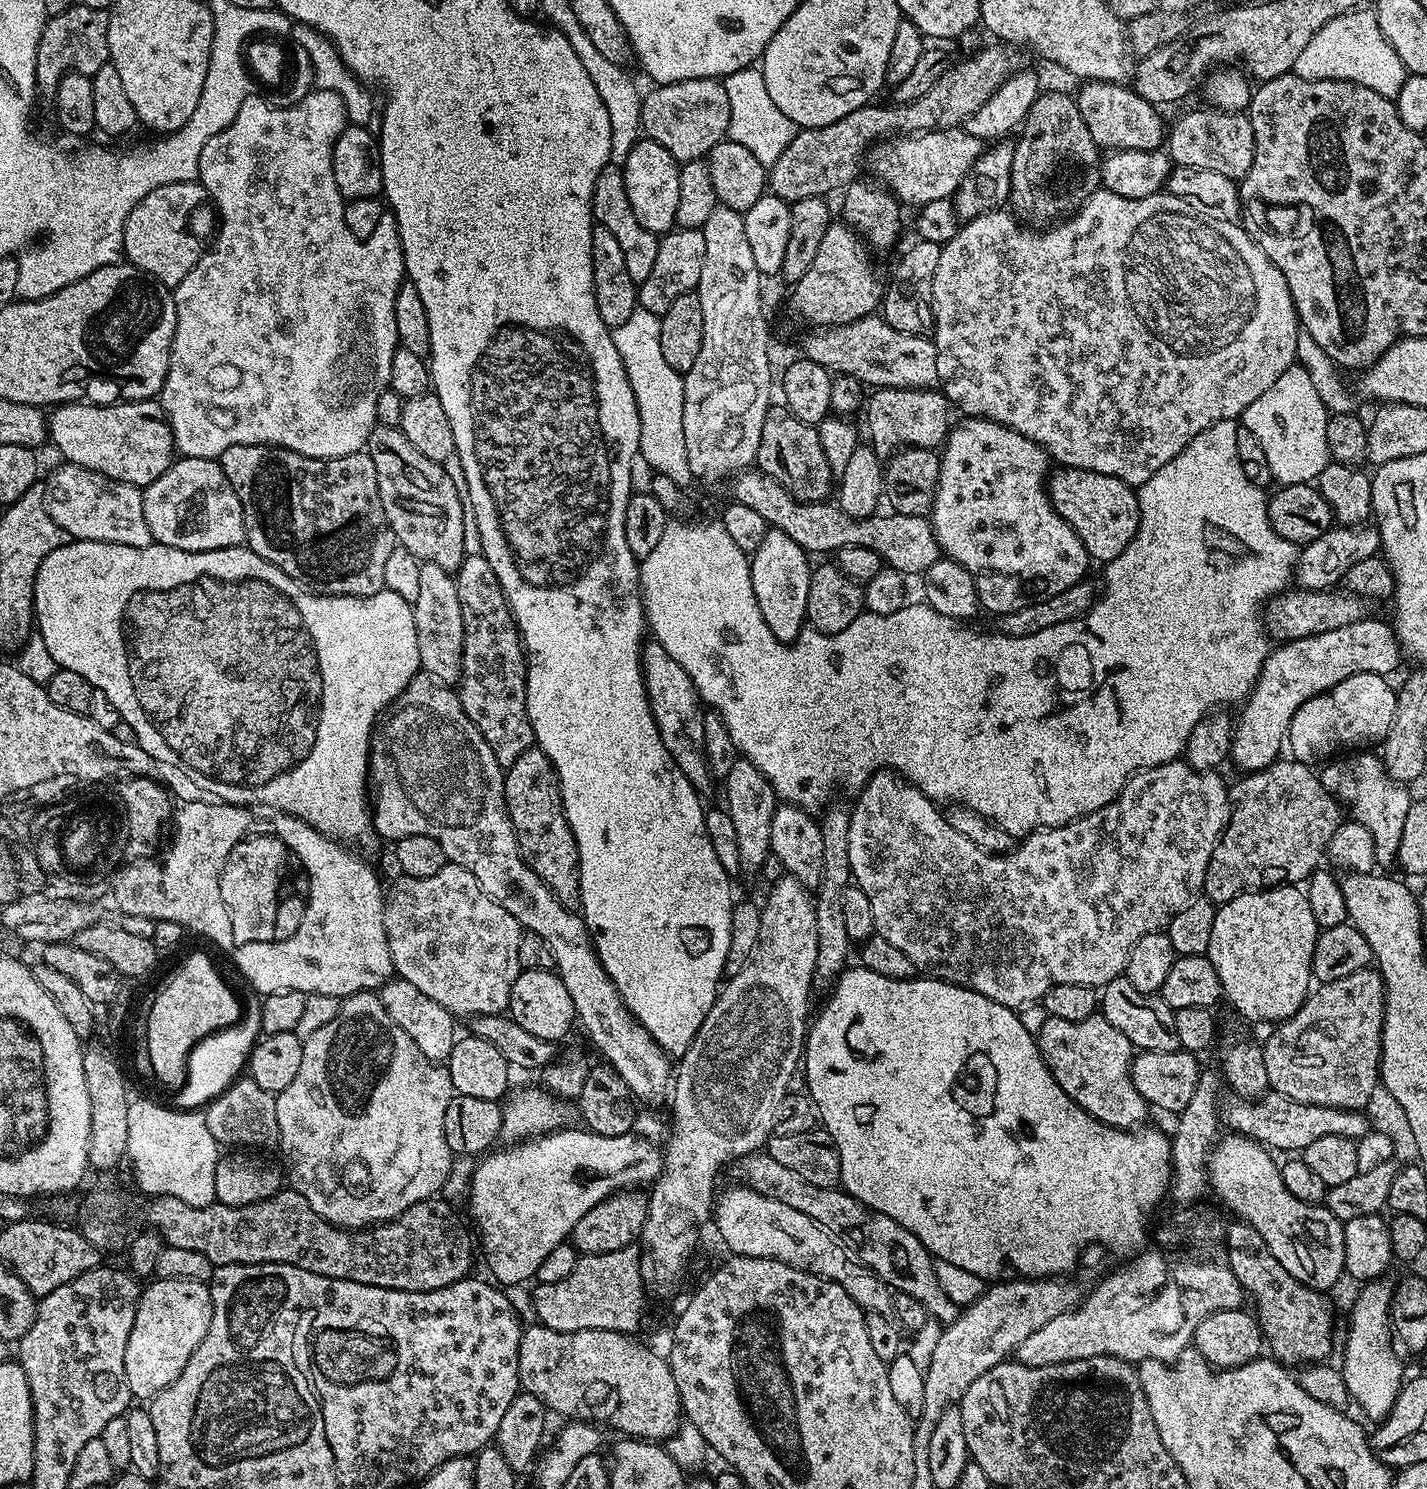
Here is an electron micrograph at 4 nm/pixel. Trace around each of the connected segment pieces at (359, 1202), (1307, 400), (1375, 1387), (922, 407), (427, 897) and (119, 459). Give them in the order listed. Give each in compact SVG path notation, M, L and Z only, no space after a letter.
M375 991L356 992L347 997L340 1005L340 1012L333 1021L326 1022L314 1034L303 1037L302 1063L298 1066L298 1074L294 1074L294 1082L286 1086L286 1090L275 1093L276 1109L278 1110L278 1149L284 1155L286 1180L290 1183L291 1191L302 1194L306 1202L310 1202L312 1209L324 1220L328 1220L337 1228L349 1230L364 1230L369 1226L383 1226L389 1222L396 1222L407 1208L423 1202L427 1196L441 1191L452 1168L454 1154L450 1146L446 1146L446 1106L454 1095L452 1079L448 1077L443 1067L437 1066L419 1052L418 1046L411 1040L402 1027L395 1025L393 1018L383 1008L379 995Z
M1294 362L1278 377L1278 382L1246 406L1242 427L1251 430L1270 461L1273 481L1281 485L1315 481L1330 462L1326 446L1326 422L1330 409L1318 396L1307 370Z
M1372 1282L1361 1287L1364 1289L1361 1290L1354 1308L1358 1316L1358 1331L1349 1342L1348 1349L1344 1352L1344 1364L1342 1363L1349 1397L1372 1419L1372 1422L1379 1422L1388 1415L1402 1387L1400 1372L1383 1344L1387 1336L1390 1336L1390 1328L1386 1323L1388 1300L1385 1295L1376 1296L1376 1287L1377 1285Z
M913 386L876 388L873 393L873 396L871 393L867 397L866 409L868 408L868 432L872 435L870 444L877 456L892 456L894 449L903 442L936 450L947 440L950 431L950 401L943 391L928 386Z
M445 862L442 870L430 874L430 878L403 874L397 877L392 885L387 885L384 897L384 929L395 975L416 986L422 995L433 999L456 1018L501 1015L508 1007L510 990L522 971L518 962L518 942L522 935L518 918L487 896L474 874L462 864Z
M155 399L131 402L104 402L101 408L93 402L69 402L51 409L46 420L46 432L56 443L58 451L69 464L77 464L111 480L132 484L141 490L153 484L174 462L172 432L165 419L164 409Z

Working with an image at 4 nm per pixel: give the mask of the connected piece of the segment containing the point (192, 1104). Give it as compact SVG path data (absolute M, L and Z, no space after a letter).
M248 991L244 997L244 1011L240 1020L228 1029L207 1036L196 1044L188 1056L187 1080L177 1091L175 1105L182 1110L196 1110L214 1100L237 1079L247 1065L252 1048L261 1035L261 995Z

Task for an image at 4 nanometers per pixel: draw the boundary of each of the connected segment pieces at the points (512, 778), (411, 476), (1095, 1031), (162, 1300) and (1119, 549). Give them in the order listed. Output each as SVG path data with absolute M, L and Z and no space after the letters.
M533 746L518 758L518 762L506 769L504 797L521 859L563 907L579 909L580 872L576 859L576 840L568 829L560 807L558 781L545 752Z
M377 426L373 428L366 445L366 451L368 457L374 462L374 474L378 478L378 494L382 498L382 510L386 514L388 525L391 526L393 534L396 535L399 547L410 550L410 554L417 556L421 562L431 562L449 570L459 568L466 554L466 549L464 549L464 516L466 520L466 504L462 499L461 489L450 480L444 471L443 463L426 458L426 454L418 454L418 450L414 450L414 446L410 446L407 438L400 433L399 427L385 428L383 426Z
M1094 1014L1082 1022L1049 1016L1038 1033L1038 1043L1044 1064L1058 1086L1094 1119L1110 1128L1132 1130L1147 1118L1150 1105L1136 1089L1133 1046L1126 1034L1114 1030L1103 1016Z
M157 1280L140 1293L130 1342L126 1342L126 1378L133 1397L140 1402L166 1390L182 1374L190 1356L206 1338L212 1317L212 1289L197 1280Z
M1081 468L1061 471L1050 494L1057 512L1075 529L1093 561L1118 558L1136 539L1140 529L1140 498L1137 489L1113 476L1087 472Z

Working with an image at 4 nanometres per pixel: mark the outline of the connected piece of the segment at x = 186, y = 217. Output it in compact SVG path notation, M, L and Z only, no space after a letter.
M191 180L158 186L158 190L146 194L146 198L142 198L142 202L138 202L134 210L130 210L124 223L124 254L127 263L139 268L145 276L164 285L165 288L175 289L176 284L182 282L182 278L186 278L190 270L194 270L194 266L200 261L202 255L200 240L192 233L192 228L188 223L192 220L192 211L199 206L200 199L205 199L205 196L203 184Z

